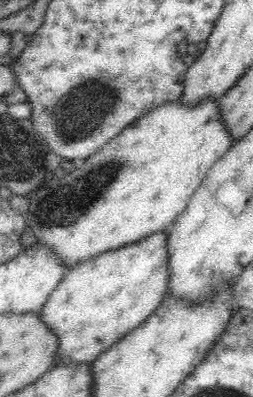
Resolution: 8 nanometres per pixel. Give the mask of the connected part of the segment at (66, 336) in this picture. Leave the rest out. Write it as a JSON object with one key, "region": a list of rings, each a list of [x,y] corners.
{"region":[[[167,232],[153,234],[143,242],[131,244],[127,248],[111,250],[87,259],[68,269],[63,280],[51,291],[45,305],[39,312],[40,321],[47,325],[57,337],[57,350],[51,367],[55,365],[91,364],[102,352],[110,349],[131,330],[147,321],[159,308],[167,290]]]}

